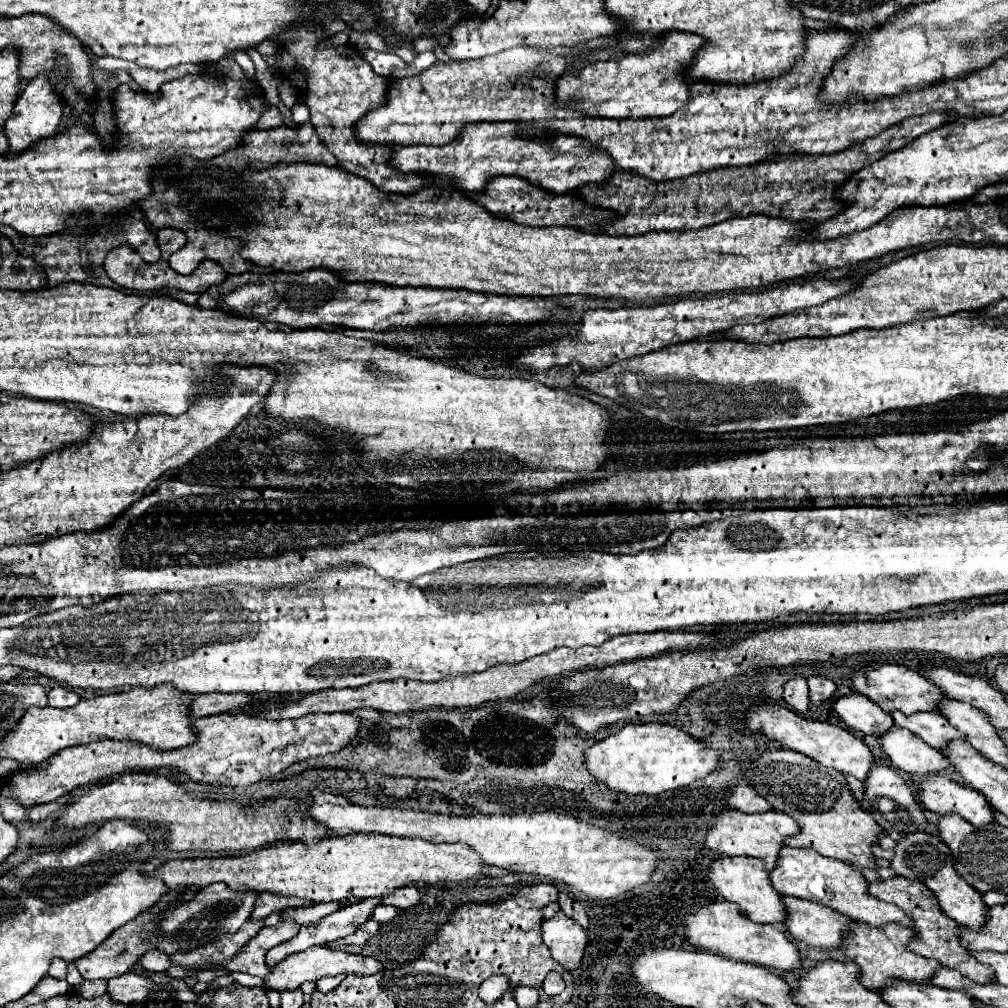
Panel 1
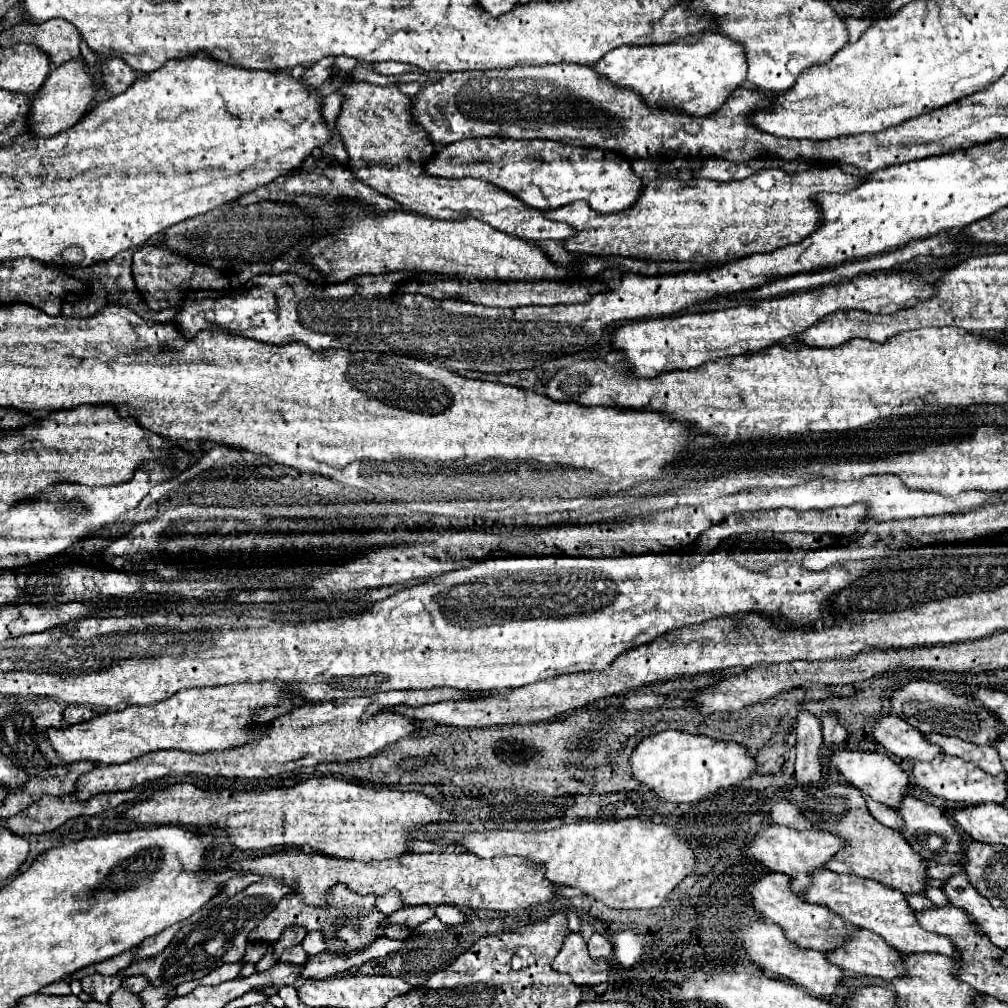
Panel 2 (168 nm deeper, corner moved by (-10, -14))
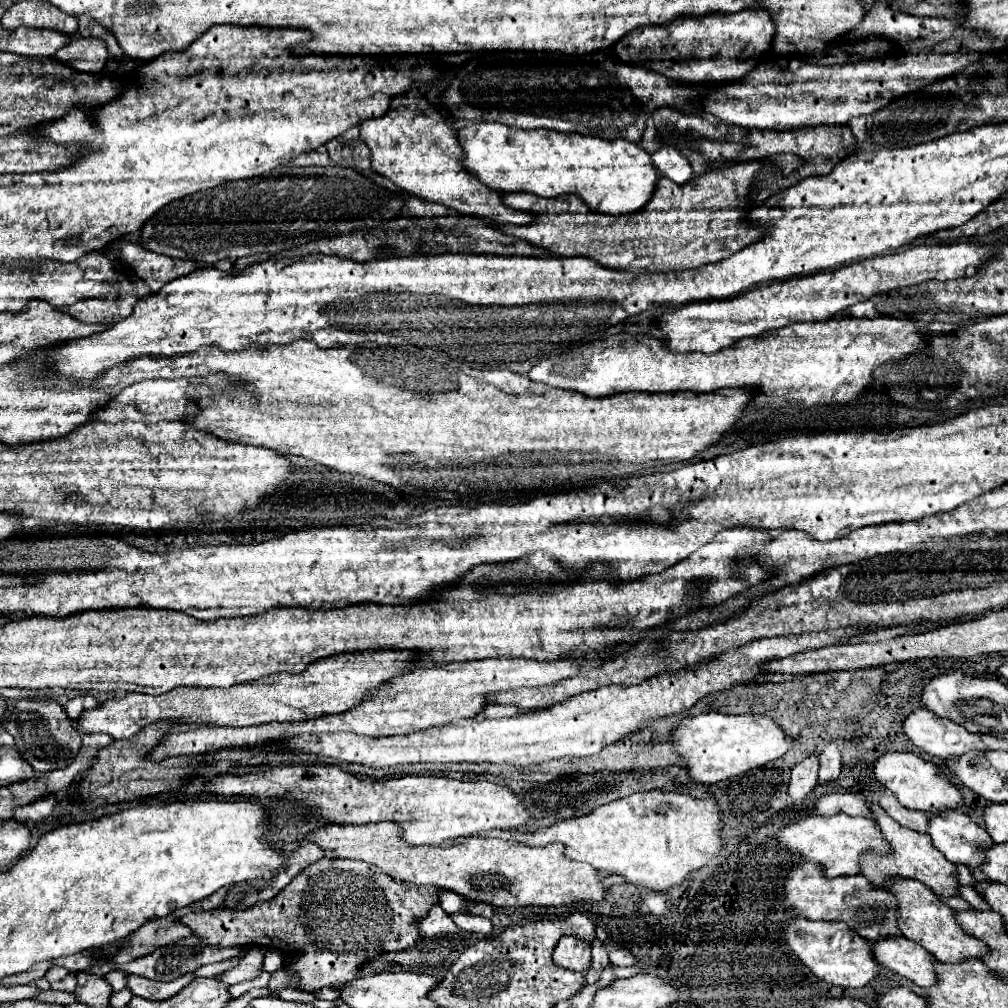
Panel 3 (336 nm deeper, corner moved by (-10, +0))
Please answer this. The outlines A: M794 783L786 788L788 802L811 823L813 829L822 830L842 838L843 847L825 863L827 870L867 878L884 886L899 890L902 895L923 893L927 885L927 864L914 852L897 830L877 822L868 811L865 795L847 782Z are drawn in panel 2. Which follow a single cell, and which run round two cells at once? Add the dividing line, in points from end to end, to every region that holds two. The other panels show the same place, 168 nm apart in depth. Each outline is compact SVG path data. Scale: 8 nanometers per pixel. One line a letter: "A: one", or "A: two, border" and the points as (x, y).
A: one

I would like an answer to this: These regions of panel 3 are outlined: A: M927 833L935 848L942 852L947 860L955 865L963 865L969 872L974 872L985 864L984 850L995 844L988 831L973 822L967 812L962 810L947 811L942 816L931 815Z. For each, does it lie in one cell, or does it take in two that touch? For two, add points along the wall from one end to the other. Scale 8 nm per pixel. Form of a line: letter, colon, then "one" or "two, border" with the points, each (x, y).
A: one

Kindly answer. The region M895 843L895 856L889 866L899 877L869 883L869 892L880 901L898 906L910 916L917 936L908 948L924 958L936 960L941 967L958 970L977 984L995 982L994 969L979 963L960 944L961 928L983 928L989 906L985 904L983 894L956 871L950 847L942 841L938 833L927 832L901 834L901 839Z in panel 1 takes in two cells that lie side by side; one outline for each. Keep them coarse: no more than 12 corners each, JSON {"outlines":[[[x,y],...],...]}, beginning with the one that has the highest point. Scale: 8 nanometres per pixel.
{"outlines":[[[938,833],[901,834],[890,867],[934,892],[941,912],[979,930],[983,894]],[[906,877],[869,883],[910,916],[908,948],[977,984],[994,969],[960,944],[962,925],[941,912],[926,884]]]}

